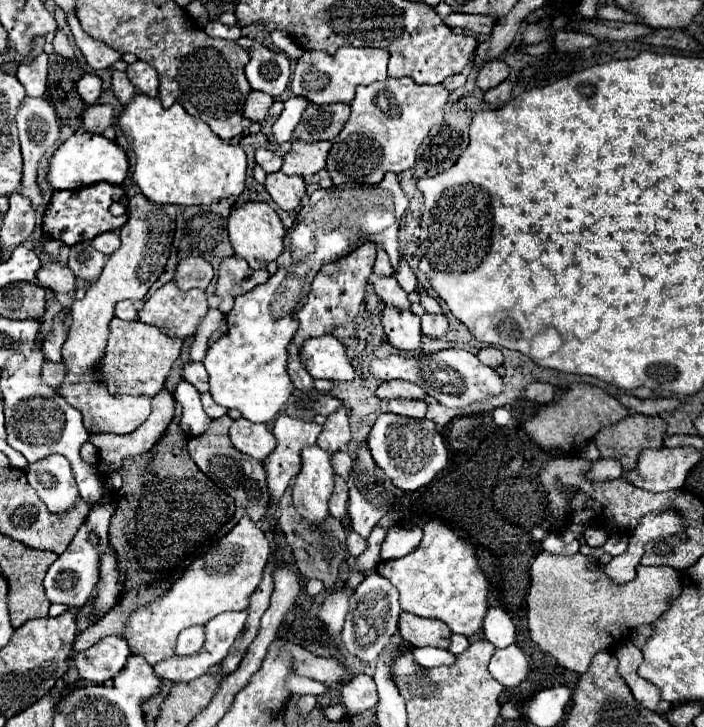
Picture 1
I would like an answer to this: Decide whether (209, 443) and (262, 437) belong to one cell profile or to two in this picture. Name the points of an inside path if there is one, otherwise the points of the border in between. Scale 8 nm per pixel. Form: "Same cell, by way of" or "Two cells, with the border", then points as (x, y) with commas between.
Two cells, with the border (234, 420), (229, 435), (236, 450), (240, 450), (240, 452), (256, 458), (256, 460), (263, 461)

